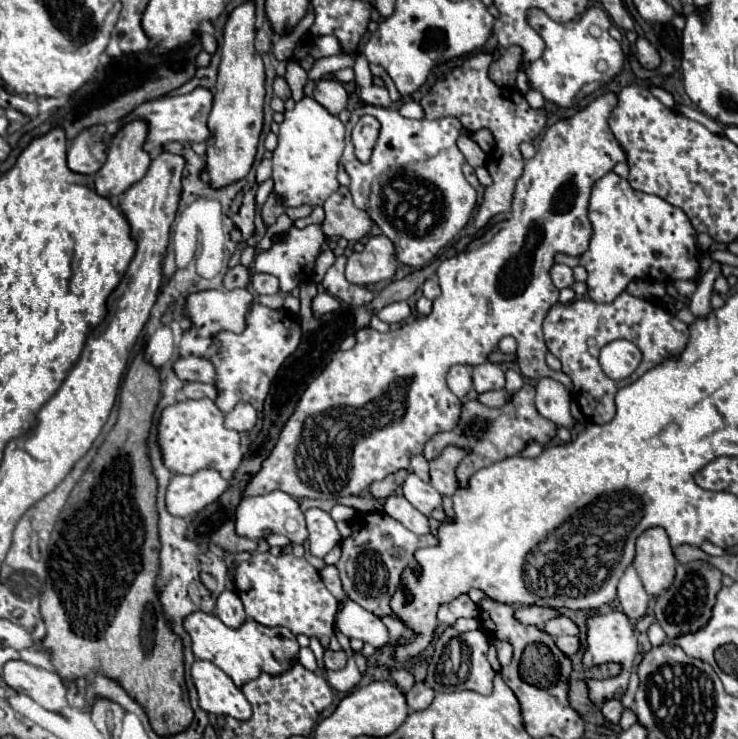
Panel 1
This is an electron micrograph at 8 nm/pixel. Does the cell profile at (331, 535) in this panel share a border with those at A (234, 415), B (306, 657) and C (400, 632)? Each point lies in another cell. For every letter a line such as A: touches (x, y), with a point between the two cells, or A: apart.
A: apart
B: apart
C: apart

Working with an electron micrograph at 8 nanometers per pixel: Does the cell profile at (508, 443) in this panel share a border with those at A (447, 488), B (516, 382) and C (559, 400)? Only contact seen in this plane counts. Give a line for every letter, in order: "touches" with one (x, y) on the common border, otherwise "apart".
A: touches (460, 461)
B: touches (519, 388)
C: touches (537, 408)

